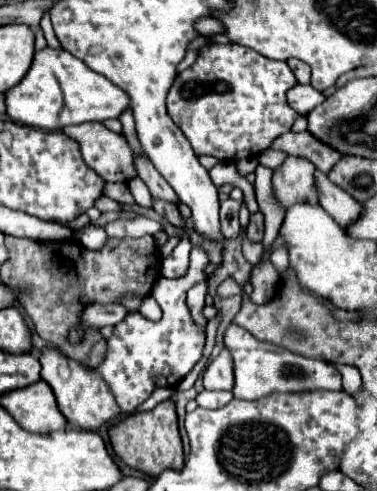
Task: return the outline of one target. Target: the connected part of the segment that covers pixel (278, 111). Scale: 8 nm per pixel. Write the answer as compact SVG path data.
M214 44L202 48L192 68L178 74L166 98L167 113L174 124L184 132L196 156L216 156L218 160L242 160L258 156L268 150L272 140L284 132L290 132L298 112L286 102L286 92L296 86L296 76L286 62L270 60L256 50L238 44Z

